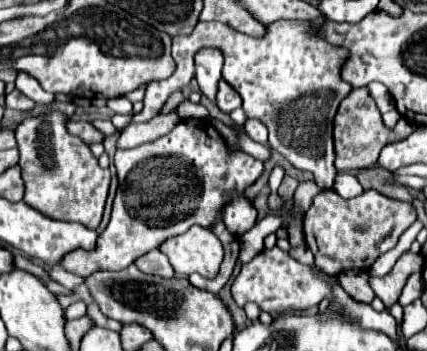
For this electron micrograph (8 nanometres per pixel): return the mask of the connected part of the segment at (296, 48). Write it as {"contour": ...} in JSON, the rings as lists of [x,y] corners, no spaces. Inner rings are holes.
{"contour":[[[200,21],[192,35],[172,37],[176,71],[164,81],[148,83],[144,109],[132,115],[130,123],[142,123],[156,117],[168,97],[174,91],[182,91],[194,79],[194,55],[204,47],[214,47],[224,55],[222,77],[240,93],[246,117],[260,119],[268,127],[268,145],[288,159],[296,169],[312,171],[322,191],[332,189],[338,173],[334,167],[336,153],[332,143],[332,121],[340,101],[350,93],[352,87],[340,77],[346,49],[326,45],[324,39],[312,37],[308,33],[310,25],[320,25],[320,21],[276,21],[268,25],[266,37],[250,37],[220,21]],[[304,95],[308,95],[308,103],[302,99]]]}

